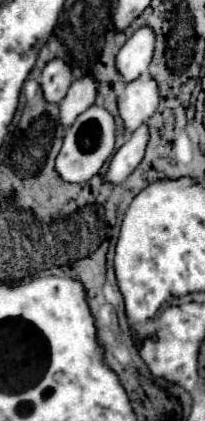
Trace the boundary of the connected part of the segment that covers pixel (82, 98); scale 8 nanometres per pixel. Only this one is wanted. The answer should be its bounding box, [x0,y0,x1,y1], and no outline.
[61,76,95,126]

